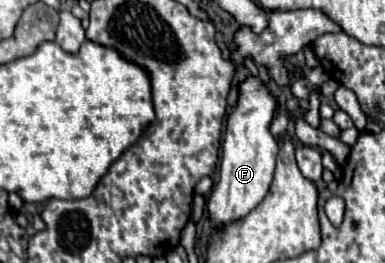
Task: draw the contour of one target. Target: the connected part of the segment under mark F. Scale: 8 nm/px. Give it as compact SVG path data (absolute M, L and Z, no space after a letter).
M247 76L239 84L237 104L227 118L219 184L213 188L207 204L215 228L225 222L243 218L267 194L277 158L277 142L269 130L275 112L277 112L277 98L271 94L271 90L261 82L259 76Z

